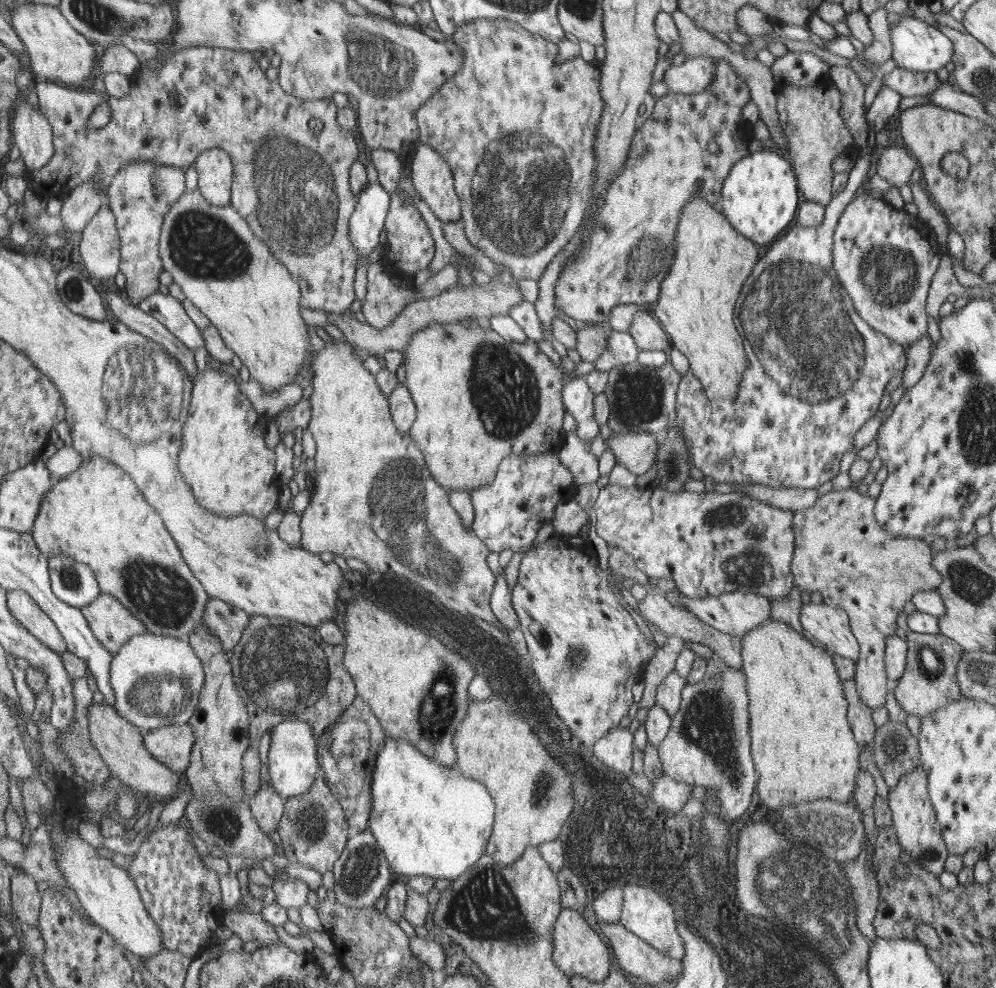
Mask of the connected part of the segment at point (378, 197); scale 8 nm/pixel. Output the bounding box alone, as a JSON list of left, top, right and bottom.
[351,182,391,262]

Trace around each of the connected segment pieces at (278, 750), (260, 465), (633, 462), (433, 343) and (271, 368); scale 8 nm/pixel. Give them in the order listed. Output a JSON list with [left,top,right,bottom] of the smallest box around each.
[[268,720,320,799],[179,365,278,521],[606,432,658,475],[403,321,568,493],[160,191,310,392]]

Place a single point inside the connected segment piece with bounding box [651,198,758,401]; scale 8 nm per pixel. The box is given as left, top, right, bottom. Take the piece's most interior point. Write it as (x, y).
(713, 261)

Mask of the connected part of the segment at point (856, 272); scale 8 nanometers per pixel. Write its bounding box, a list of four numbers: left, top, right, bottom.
[833,192,941,346]

